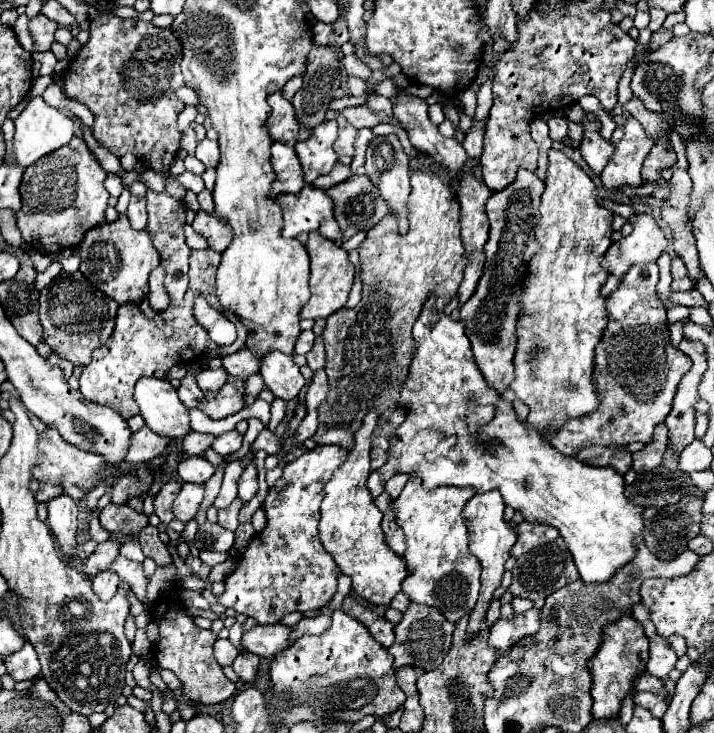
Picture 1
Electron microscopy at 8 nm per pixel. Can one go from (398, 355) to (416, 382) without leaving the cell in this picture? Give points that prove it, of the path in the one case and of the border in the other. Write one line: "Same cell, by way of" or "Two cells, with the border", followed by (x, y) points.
Two cells, with the border (393, 432), (393, 429), (403, 421), (400, 392), (408, 377), (413, 353), (416, 349), (413, 327), (424, 307)

